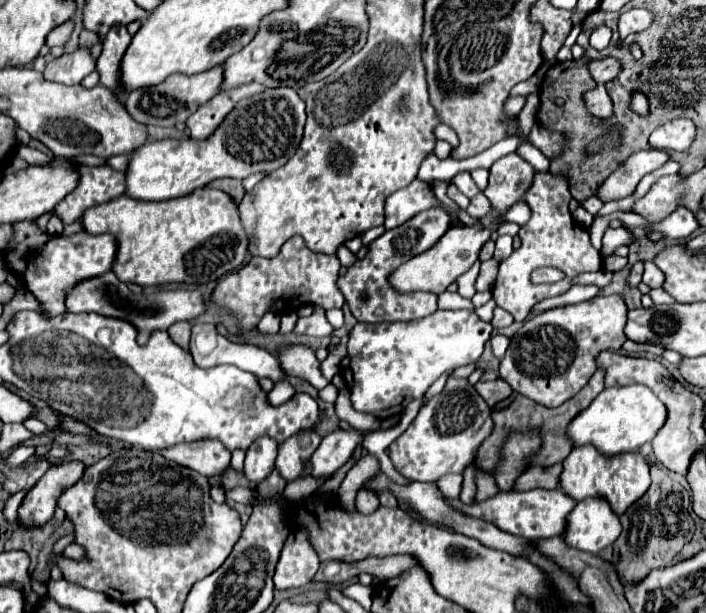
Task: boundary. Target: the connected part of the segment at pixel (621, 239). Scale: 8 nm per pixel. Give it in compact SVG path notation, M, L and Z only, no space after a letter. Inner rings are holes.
M607 228L605 236L603 236L603 248L601 248L601 256L607 258L611 256L619 246L631 246L631 234L627 234L625 228Z

